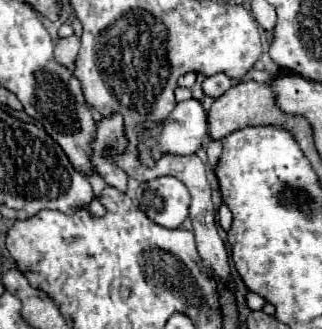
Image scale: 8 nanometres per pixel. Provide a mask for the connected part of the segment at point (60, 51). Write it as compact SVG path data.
M71 35L67 39L59 39L57 45L55 45L55 51L53 51L55 61L65 65L65 67L71 67L75 63L79 47L81 47L81 43L79 43L79 39L75 35Z

